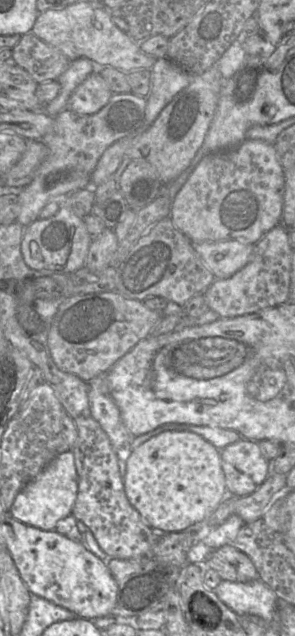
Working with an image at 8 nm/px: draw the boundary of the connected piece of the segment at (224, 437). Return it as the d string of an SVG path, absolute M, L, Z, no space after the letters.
M168 423L159 426L146 434L134 437L130 443L130 449L133 450L150 438L170 430L194 432L209 441L218 450L222 450L226 446L242 439L242 436L239 433L230 429L210 426L196 426L191 424Z

